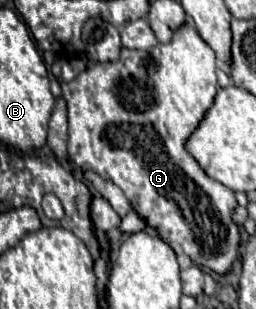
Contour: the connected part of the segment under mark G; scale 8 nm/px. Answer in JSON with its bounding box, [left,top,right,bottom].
[61,20,239,272]

